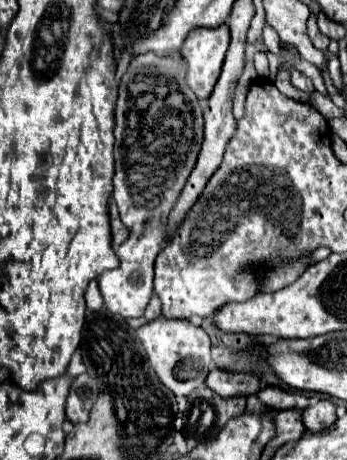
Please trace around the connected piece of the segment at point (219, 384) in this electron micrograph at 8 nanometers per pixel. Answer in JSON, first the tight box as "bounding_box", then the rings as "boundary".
{"bounding_box":[206,369,260,399],"boundary":[[[212,369],[206,377],[206,387],[212,389],[216,395],[230,399],[236,395],[254,395],[260,389],[258,377],[252,375],[230,375],[220,369]]]}

